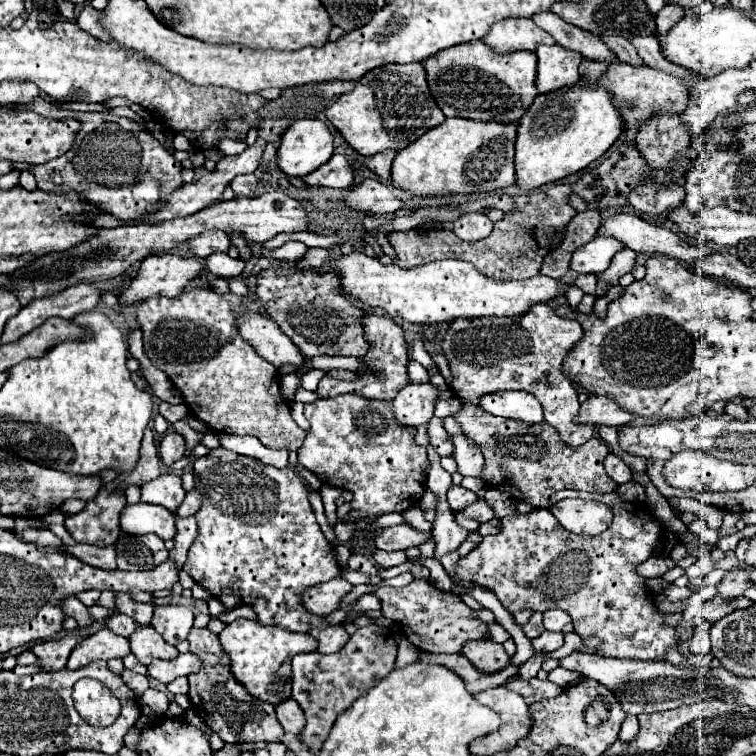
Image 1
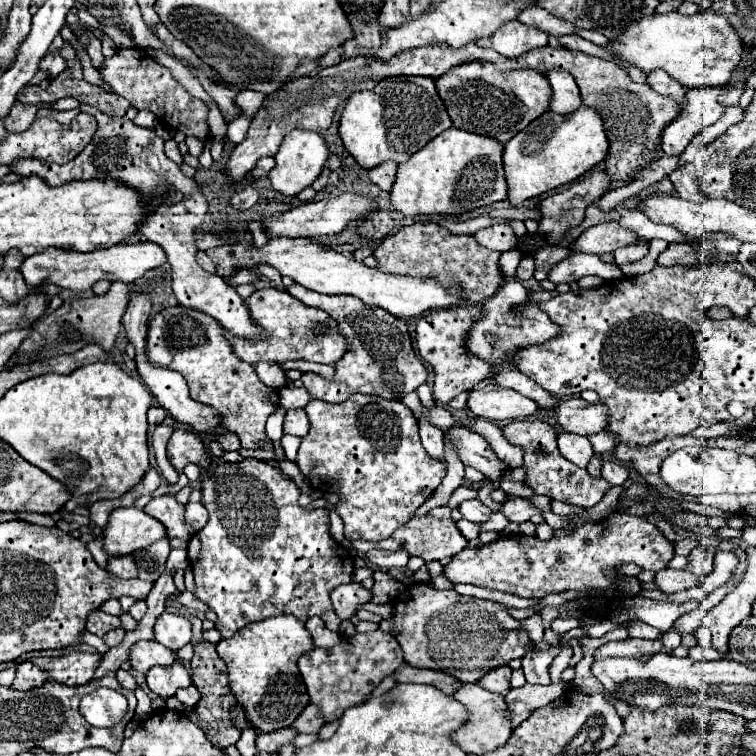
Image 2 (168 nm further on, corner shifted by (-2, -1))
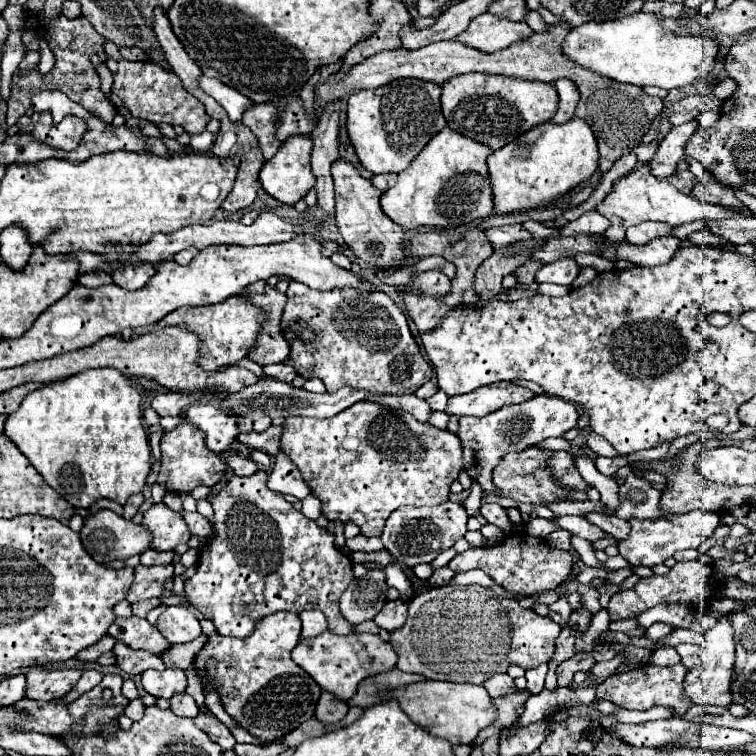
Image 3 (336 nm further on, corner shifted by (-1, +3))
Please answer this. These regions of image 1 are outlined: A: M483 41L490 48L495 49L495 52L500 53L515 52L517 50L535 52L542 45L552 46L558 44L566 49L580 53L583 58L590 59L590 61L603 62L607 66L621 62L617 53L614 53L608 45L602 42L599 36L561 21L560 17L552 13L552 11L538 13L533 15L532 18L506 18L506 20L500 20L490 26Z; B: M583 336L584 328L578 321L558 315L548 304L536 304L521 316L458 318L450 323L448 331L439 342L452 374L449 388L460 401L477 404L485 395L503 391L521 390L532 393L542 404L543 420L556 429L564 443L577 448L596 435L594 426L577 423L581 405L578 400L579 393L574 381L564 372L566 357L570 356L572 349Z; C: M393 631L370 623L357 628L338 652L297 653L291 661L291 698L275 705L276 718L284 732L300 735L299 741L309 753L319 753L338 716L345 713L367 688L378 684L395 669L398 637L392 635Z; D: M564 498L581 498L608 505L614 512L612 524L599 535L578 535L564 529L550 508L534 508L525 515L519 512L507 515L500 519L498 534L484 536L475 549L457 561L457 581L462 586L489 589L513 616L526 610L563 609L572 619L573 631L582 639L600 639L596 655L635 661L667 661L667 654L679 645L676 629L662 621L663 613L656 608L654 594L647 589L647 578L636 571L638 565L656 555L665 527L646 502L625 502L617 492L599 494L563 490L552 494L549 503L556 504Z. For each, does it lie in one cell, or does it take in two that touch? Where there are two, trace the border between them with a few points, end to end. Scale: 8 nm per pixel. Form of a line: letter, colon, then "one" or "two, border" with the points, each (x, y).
A: two, border (531, 19), (543, 28), (556, 43)
B: one
C: two, border (291, 697), (300, 707), (305, 719), (304, 726), (299, 734)
D: one

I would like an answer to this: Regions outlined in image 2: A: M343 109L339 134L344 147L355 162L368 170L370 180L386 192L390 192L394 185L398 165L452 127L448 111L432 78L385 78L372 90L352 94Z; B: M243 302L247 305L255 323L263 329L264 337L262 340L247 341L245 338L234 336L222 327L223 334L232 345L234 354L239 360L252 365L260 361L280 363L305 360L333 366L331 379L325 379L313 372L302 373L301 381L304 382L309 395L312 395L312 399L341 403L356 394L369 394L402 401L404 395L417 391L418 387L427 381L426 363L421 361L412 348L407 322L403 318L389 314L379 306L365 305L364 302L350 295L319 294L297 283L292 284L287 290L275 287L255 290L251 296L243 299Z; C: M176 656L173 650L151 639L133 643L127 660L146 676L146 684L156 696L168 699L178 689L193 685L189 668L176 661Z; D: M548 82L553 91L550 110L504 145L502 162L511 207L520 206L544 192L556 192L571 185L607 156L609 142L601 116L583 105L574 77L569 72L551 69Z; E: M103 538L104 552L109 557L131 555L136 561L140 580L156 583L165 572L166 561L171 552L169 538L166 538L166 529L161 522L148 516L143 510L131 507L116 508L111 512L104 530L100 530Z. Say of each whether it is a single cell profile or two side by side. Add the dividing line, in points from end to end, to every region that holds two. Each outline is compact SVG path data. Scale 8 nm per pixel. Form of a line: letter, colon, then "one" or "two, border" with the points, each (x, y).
A: two, border (397, 165), (389, 160), (367, 169)
B: two, border (285, 290), (301, 303), (323, 309), (335, 320), (348, 349), (330, 364)
C: two, border (175, 661), (170, 665), (154, 665), (144, 674)
D: two, border (582, 105), (573, 112), (566, 114), (550, 110)
E: two, border (165, 538), (162, 537), (153, 541), (149, 545), (137, 549), (131, 555)

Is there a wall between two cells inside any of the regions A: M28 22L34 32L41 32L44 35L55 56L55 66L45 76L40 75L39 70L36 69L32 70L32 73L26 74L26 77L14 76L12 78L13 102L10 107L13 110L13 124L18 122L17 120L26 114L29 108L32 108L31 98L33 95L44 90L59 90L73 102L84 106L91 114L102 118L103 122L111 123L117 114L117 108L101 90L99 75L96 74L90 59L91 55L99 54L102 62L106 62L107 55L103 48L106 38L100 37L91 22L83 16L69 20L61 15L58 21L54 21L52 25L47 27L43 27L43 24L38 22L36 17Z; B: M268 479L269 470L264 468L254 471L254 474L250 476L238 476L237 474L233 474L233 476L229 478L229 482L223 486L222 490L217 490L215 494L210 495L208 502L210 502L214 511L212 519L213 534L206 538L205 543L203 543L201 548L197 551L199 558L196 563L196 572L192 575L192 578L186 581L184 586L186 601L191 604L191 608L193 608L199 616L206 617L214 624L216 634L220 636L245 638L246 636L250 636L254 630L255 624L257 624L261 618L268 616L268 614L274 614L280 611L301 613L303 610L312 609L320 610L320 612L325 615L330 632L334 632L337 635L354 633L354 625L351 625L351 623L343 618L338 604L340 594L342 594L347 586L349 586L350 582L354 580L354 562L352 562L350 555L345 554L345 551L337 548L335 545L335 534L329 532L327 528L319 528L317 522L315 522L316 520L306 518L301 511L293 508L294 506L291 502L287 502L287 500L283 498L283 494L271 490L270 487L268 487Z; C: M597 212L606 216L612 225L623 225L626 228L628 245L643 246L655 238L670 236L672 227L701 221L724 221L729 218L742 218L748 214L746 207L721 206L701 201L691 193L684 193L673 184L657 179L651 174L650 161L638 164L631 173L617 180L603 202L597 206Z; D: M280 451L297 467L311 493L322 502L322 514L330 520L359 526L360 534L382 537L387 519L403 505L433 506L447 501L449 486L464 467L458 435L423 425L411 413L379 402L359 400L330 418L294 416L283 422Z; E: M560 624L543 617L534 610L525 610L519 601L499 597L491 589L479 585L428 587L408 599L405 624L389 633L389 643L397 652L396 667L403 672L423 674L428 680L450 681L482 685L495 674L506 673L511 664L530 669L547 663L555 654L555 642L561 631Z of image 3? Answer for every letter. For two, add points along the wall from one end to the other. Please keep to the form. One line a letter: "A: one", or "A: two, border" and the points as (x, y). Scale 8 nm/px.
A: one
B: one
C: two, border (671, 227), (661, 221), (648, 220), (626, 228)
D: one
E: one

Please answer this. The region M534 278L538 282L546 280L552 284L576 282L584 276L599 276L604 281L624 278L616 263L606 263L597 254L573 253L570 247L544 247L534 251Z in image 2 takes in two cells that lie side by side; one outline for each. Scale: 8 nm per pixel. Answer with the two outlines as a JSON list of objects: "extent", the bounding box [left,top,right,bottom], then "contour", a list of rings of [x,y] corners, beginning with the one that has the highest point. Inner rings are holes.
[{"extent":[532,246,571,282],"contour":[[[562,246],[544,247],[534,251],[532,257],[535,264],[534,278],[538,282],[548,279],[550,270],[558,264],[560,261],[564,261],[566,258],[571,257],[570,247],[566,248]]]},{"extent":[548,253,624,284],"contour":[[[572,253],[571,257],[558,262],[550,273],[548,280],[552,284],[576,282],[584,276],[599,276],[604,281],[615,281],[624,278],[616,263],[606,263],[597,254]]]}]

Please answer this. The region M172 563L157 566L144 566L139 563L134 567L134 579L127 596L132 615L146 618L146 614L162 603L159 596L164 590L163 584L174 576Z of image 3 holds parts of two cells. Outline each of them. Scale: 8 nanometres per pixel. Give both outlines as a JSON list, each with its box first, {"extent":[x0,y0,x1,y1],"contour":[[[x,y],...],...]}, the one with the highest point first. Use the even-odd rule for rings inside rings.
[{"extent":[127,563,174,605],"contour":[[[139,563],[134,567],[134,579],[127,596],[130,605],[139,601],[159,597],[164,590],[163,584],[174,576],[172,563],[157,566],[144,566]]]},{"extent":[131,597,162,618],"contour":[[[159,597],[150,598],[134,603],[131,605],[132,615],[138,616],[140,618],[146,618],[146,614],[156,606],[160,606],[161,603],[162,602],[159,600]]]}]

